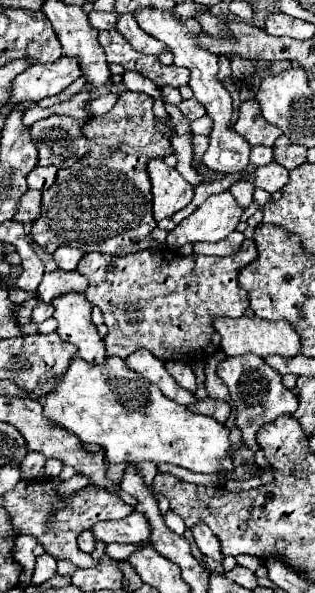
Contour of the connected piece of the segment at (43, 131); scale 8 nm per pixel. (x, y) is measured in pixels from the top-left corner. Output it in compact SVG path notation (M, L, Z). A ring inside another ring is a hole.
M49 116L31 126L31 136L37 140L39 164L71 168L77 160L89 154L87 138L81 134L81 120L67 116Z

